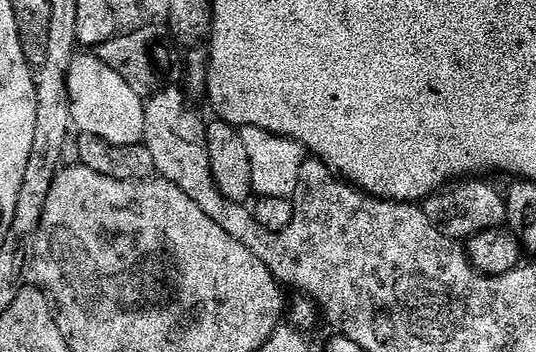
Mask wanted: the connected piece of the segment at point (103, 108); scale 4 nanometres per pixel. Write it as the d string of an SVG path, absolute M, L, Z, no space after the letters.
M94 52L76 53L73 64L69 68L69 100L71 101L71 120L76 131L92 134L93 136L101 136L101 140L109 140L109 144L140 144L143 140L145 132L145 105L144 99L137 96L137 92L133 92L133 88L129 88L129 84L125 84L125 80L121 76L117 76L117 72L113 72L113 68L109 68L109 64L105 64Z

